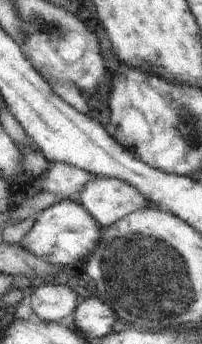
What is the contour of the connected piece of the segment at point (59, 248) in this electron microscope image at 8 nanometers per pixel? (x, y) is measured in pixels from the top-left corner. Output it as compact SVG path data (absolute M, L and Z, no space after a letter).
M63 200L35 215L32 228L19 244L36 258L57 266L80 266L100 242L101 227L80 203Z

